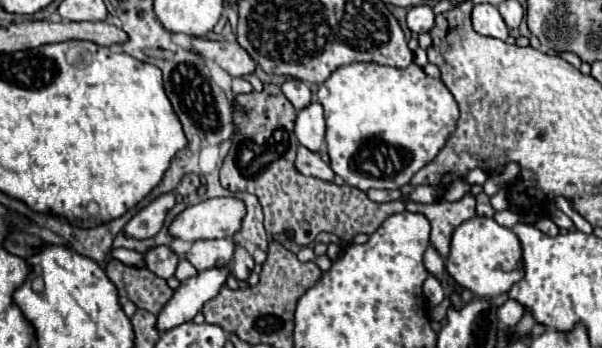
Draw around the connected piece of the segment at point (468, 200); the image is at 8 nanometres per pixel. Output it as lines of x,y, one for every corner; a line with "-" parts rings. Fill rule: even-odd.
465,193
459,201
439,199
429,205
413,203
413,211
423,211
423,215
429,219
431,243
443,257
447,257
453,229
461,225
465,219
475,217
475,195

